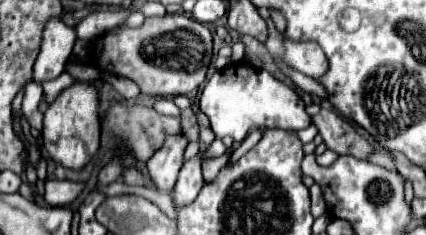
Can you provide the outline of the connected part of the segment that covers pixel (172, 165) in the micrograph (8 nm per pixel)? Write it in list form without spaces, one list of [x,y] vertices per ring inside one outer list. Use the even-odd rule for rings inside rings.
[[[185,135],[167,137],[165,145],[149,159],[147,173],[161,193],[169,193],[177,181],[179,169],[183,165],[183,151],[187,147]]]

